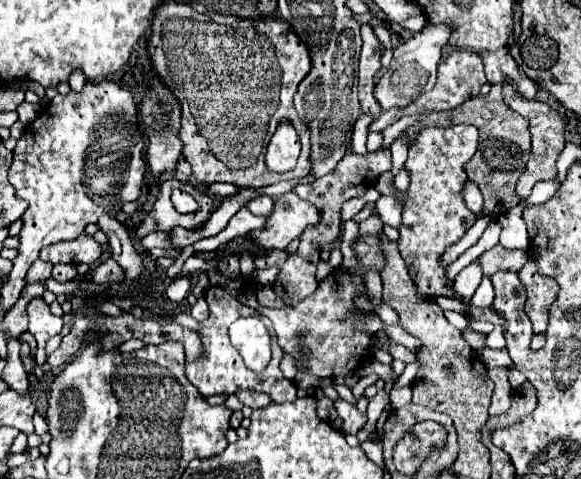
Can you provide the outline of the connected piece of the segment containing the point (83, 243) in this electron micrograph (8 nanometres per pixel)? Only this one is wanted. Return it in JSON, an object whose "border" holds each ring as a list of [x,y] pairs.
{"border":[[[80,235],[74,241],[66,241],[66,243],[56,243],[54,247],[46,247],[46,251],[42,251],[40,259],[42,261],[50,261],[50,263],[96,263],[100,259],[100,255],[104,253],[104,247],[92,237],[92,235]]]}

